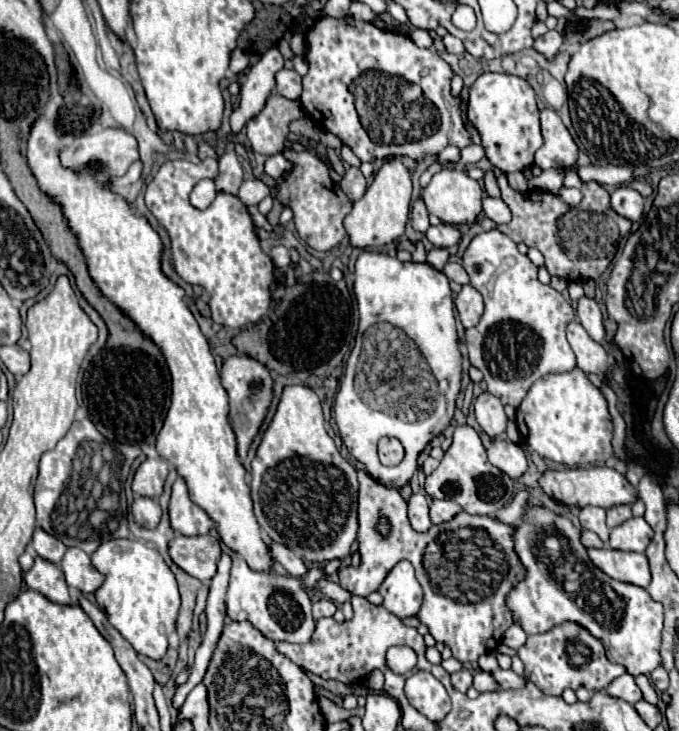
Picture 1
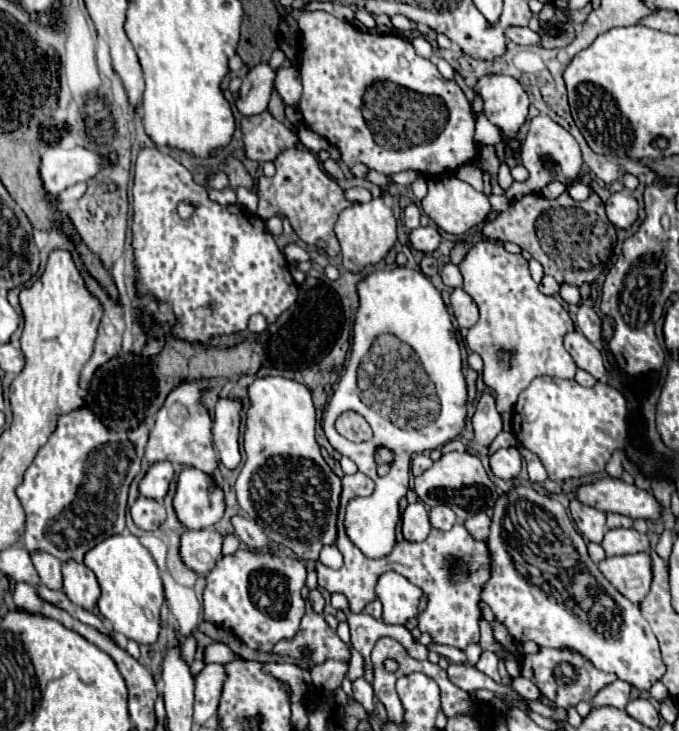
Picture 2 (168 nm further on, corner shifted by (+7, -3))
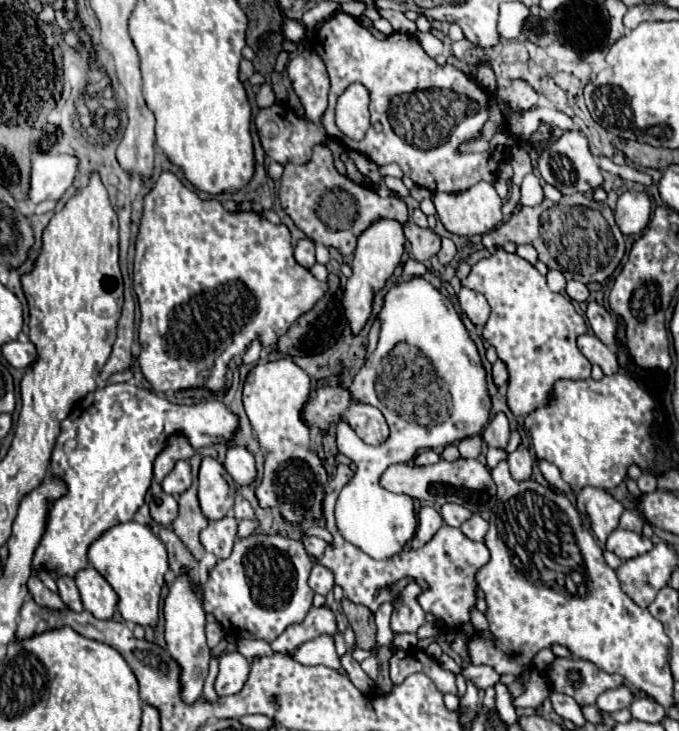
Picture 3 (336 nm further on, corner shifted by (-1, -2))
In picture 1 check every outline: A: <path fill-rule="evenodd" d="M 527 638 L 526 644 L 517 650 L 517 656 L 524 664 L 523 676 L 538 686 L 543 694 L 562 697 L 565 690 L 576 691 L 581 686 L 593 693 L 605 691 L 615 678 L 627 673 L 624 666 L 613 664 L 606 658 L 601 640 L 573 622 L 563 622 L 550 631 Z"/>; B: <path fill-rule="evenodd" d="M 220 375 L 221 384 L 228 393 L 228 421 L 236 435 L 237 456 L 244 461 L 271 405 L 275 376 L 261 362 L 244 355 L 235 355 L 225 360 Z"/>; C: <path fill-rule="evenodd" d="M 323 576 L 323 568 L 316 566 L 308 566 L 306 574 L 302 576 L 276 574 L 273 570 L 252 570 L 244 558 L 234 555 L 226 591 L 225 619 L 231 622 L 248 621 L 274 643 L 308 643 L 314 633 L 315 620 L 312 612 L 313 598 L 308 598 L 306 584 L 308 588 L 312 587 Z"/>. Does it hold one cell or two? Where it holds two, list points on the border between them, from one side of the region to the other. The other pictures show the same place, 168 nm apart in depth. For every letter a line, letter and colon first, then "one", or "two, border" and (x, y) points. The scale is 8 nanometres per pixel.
A: one
B: one
C: one

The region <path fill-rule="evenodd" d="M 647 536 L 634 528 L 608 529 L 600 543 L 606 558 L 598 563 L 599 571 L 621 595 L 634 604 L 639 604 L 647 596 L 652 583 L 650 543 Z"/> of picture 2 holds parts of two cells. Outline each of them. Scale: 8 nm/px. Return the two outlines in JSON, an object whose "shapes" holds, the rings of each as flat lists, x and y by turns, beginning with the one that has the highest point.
{"shapes":[[[615,528,606,530,603,547,606,556,620,556,650,552,649,537,634,528]],[[650,552,606,556,598,563,605,579,634,604,639,604,649,593,651,567]]]}

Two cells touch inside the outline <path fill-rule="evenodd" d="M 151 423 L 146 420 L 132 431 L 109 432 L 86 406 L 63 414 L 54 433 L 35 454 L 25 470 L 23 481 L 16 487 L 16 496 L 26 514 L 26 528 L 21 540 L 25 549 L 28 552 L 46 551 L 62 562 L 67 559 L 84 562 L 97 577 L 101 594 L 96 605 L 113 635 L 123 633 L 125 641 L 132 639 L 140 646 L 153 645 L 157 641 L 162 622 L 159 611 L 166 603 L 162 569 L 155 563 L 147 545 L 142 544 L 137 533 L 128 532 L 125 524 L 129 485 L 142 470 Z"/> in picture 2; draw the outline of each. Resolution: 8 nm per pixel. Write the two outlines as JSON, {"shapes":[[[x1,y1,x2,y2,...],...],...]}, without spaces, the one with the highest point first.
{"shapes":[[[86,406,59,417,54,433,35,454,31,465,25,470,23,481,16,487,16,496,26,514,26,528,21,543,28,552,46,551,62,562,74,559,81,563,95,545,127,531,127,494,129,485,142,470,141,462,151,423,151,420,146,420,132,431,109,432]],[[126,531,101,541,85,555,84,565,97,577,101,594,96,605,113,635,123,633,125,641,132,639,140,646,153,645,161,631,159,611,166,603,162,583,163,571,157,566,147,545,142,544,137,533]]]}

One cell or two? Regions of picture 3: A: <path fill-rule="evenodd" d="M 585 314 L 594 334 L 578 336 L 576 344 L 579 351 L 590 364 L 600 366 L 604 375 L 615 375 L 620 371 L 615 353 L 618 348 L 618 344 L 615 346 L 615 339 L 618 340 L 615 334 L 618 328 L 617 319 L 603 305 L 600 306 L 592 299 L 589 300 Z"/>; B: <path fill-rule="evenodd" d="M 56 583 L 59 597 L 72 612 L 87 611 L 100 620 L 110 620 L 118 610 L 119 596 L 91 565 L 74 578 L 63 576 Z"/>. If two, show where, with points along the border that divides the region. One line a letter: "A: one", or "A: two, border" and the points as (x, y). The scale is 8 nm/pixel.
A: two, border (593, 335), (596, 335), (614, 350)
B: two, border (74, 578), (78, 594), (84, 610)

